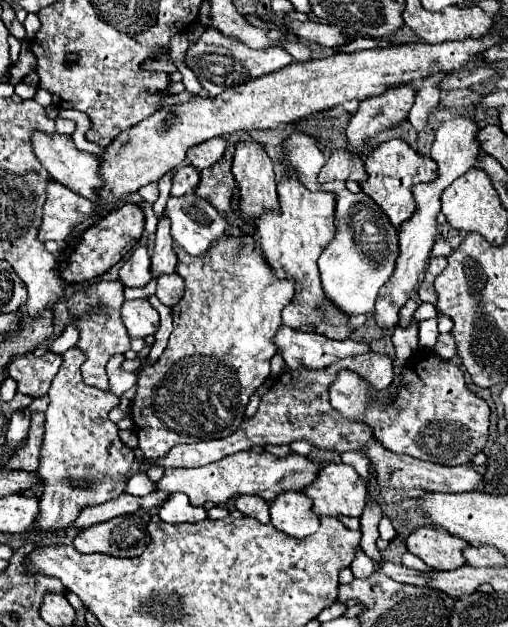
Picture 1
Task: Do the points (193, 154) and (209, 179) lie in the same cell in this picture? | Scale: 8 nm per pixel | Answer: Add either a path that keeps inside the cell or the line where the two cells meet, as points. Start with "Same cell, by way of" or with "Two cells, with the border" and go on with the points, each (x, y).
Two cells, with the border (201, 172), (218, 163), (229, 146)

